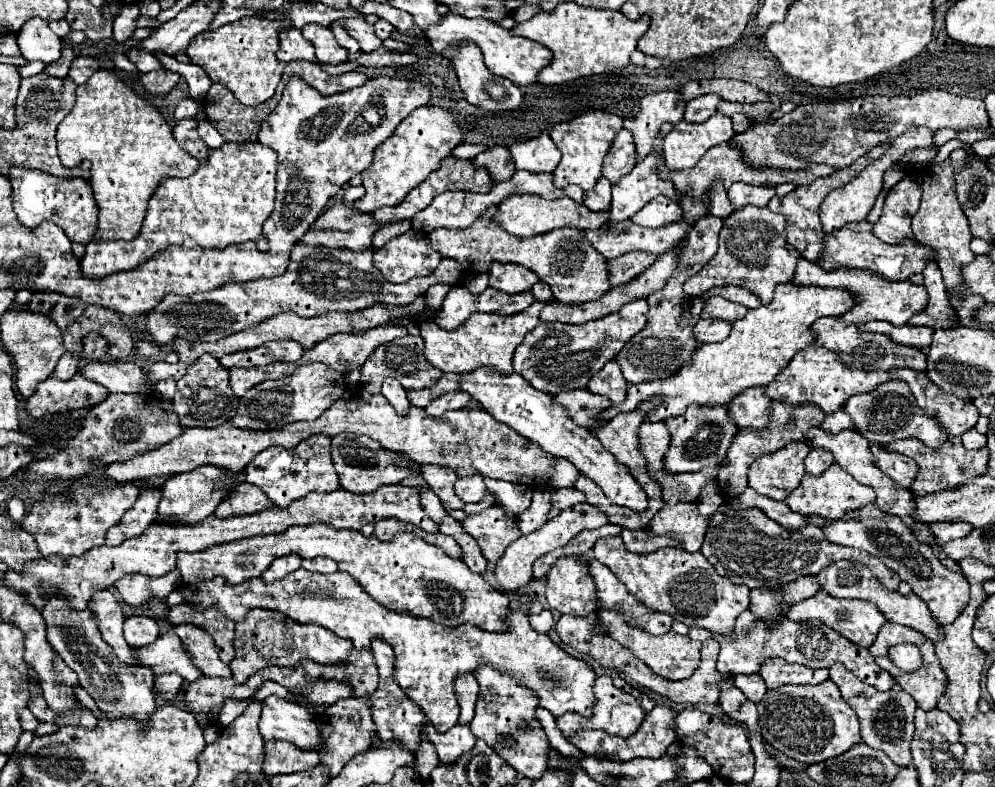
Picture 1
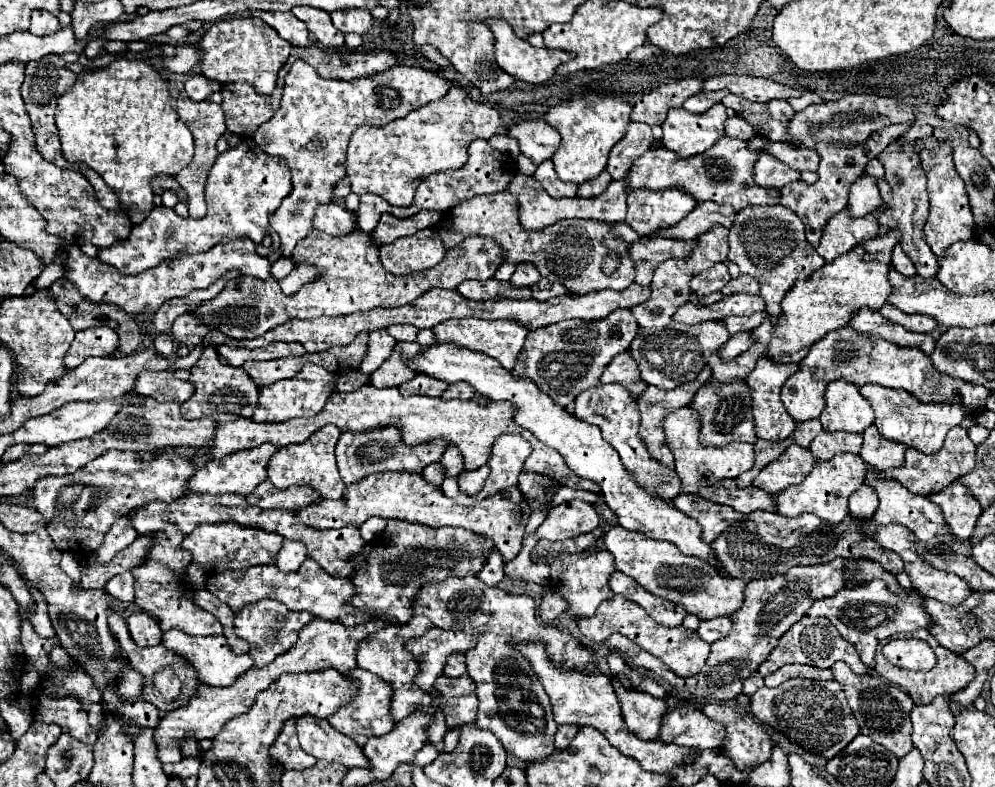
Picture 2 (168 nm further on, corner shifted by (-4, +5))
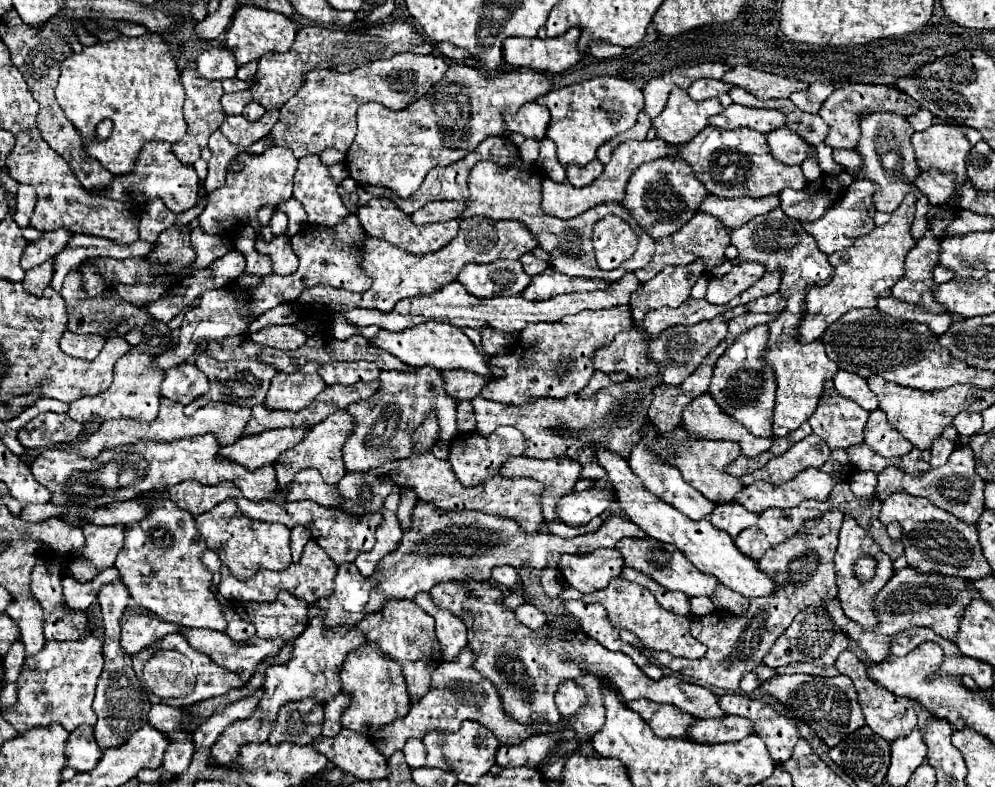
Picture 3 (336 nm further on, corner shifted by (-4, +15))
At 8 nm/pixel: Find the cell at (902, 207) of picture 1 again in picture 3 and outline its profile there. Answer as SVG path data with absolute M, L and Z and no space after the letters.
M893 112L867 114L861 118L861 138L859 138L859 144L855 150L865 158L865 166L861 168L859 178L869 178L877 184L873 202L879 212L893 212L895 206L901 204L901 200L907 192L913 192L917 196L917 202L915 202L917 212L915 212L915 220L911 226L911 234L915 238L915 242L919 242L925 236L925 232L929 230L927 210L931 208L931 204L929 204L929 198L915 186L915 180L921 170L913 156L911 136L913 136L913 128L907 124L905 116L899 116Z

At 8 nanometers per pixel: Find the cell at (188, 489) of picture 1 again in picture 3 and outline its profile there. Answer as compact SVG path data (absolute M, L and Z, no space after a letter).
M281 428L281 430L267 430L255 436L245 436L235 444L223 446L219 450L219 458L241 464L245 470L253 472L257 468L273 464L281 452L299 444L305 432L307 428Z

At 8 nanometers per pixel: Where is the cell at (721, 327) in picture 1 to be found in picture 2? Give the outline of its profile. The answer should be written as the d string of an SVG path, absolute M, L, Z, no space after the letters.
M759 312L759 314L751 314L751 316L729 316L723 320L723 324L727 326L729 334L733 336L735 332L755 330L755 326L759 326L759 322L763 322L763 318L767 318L767 312Z

